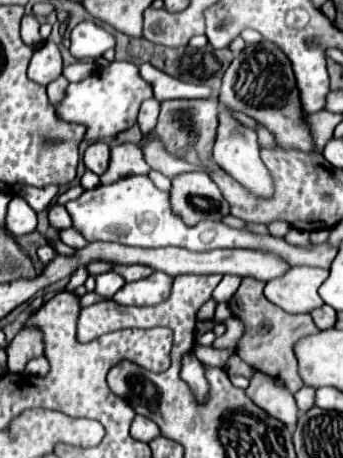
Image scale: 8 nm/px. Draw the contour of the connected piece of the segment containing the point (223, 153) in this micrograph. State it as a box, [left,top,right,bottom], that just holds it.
[213,107,273,199]

